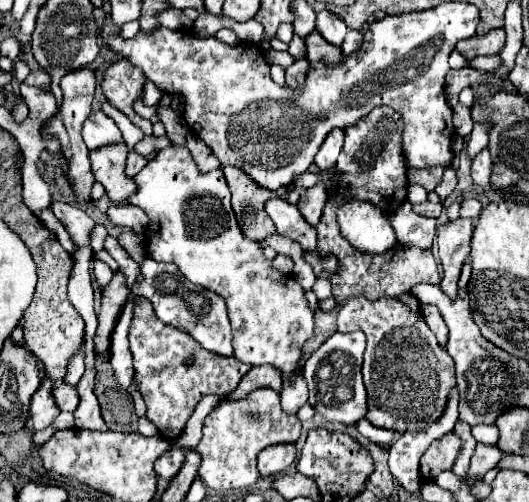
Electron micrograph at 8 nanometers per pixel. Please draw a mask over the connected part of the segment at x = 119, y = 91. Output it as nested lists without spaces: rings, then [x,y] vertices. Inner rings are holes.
[[[120,59],[106,69],[102,79],[102,91],[108,103],[120,109],[138,129],[142,129],[144,135],[152,135],[152,123],[148,119],[142,119],[132,107],[134,101],[140,99],[144,83],[144,73],[140,73],[140,69],[136,69],[134,65],[128,65],[128,61]]]

